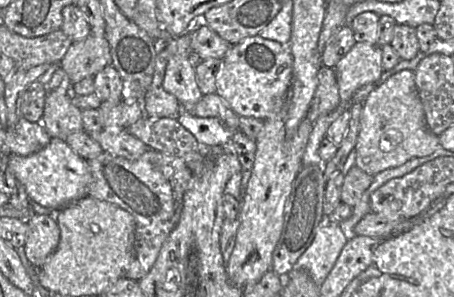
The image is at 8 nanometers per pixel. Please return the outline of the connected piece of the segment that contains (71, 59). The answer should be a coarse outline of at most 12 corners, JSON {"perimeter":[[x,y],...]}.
{"perimeter":[[92,32],[61,60],[72,84],[111,65],[109,42]]}

